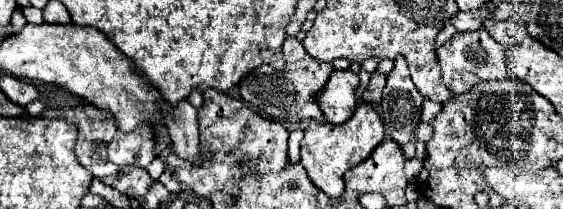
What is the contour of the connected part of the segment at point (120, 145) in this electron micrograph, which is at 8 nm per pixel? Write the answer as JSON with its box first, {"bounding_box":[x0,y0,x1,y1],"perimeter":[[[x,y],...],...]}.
{"bounding_box":[107,123,159,167],"perimeter":[[[141,123],[131,133],[117,131],[117,135],[107,147],[107,159],[115,165],[147,167],[157,157],[155,155],[157,135],[159,133],[149,123]]]}

